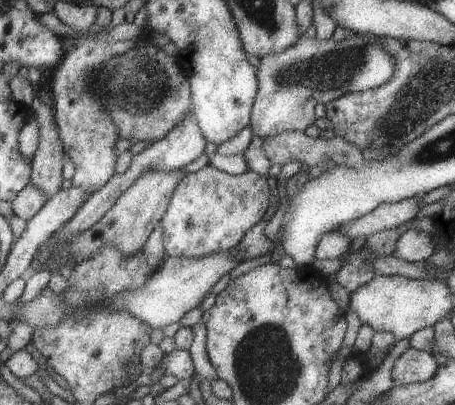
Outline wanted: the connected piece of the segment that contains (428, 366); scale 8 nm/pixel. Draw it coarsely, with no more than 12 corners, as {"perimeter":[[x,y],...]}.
{"perimeter":[[409,346],[393,360],[392,385],[425,381],[438,367]]}

